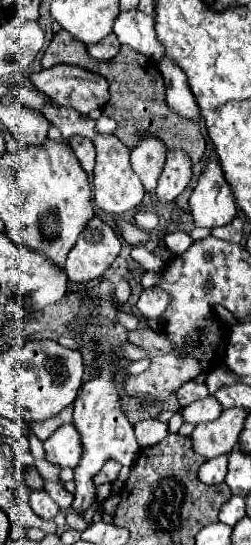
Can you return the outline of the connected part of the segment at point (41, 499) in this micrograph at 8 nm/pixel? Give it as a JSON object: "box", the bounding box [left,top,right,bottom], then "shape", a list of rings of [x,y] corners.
{"box":[29,490,59,520],"shape":[[[33,490],[33,492],[31,492],[31,496],[29,496],[29,506],[31,506],[31,510],[33,510],[37,516],[41,516],[41,518],[45,518],[45,520],[53,520],[55,514],[59,512],[59,506],[51,500],[51,496],[49,496],[47,492],[41,492],[41,490]]]}

